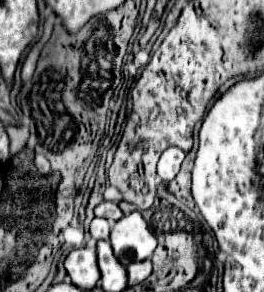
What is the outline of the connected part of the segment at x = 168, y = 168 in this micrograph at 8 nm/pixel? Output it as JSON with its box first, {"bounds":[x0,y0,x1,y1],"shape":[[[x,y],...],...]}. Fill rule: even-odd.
{"bounds":[157,148,185,182],"shape":[[[167,148],[161,158],[159,158],[159,164],[157,164],[157,174],[163,182],[171,182],[177,174],[179,174],[179,168],[181,168],[181,162],[185,158],[185,152],[181,148]]]}

